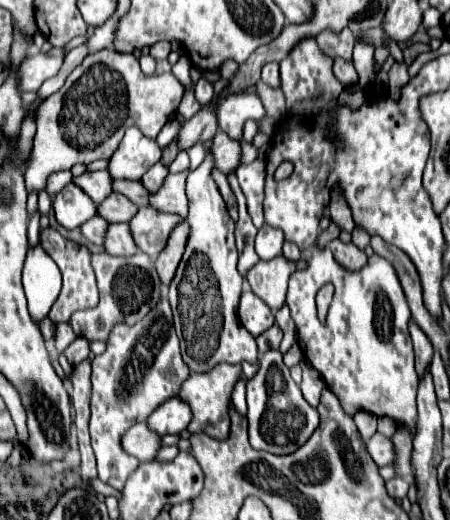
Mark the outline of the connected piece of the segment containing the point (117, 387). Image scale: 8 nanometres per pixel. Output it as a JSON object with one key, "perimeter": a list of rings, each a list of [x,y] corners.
{"perimeter":[[[166,297],[144,317],[144,321],[132,327],[124,323],[116,325],[106,343],[106,353],[92,359],[90,437],[98,461],[100,481],[122,491],[128,475],[138,467],[138,459],[130,457],[122,449],[122,435],[134,423],[146,421],[166,399],[176,397],[182,383],[190,377],[190,371],[184,367],[180,357],[180,345],[174,333],[172,311]]]}

